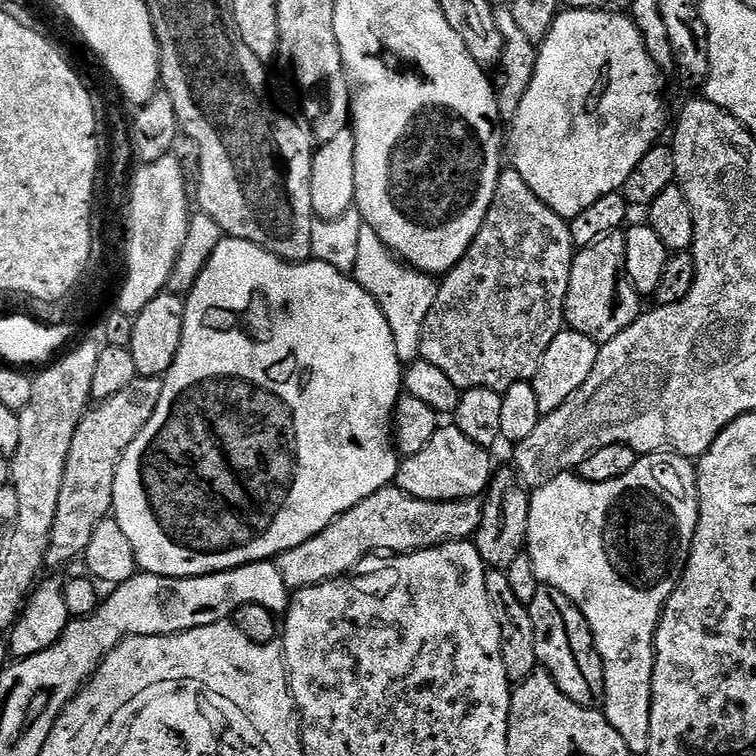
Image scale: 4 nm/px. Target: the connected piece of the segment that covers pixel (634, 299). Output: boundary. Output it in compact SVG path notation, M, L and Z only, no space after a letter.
M623 231L611 232L588 248L581 248L572 257L572 273L568 283L568 293L564 303L564 319L567 327L578 334L586 334L590 339L603 342L613 340L622 330L626 330L642 314L642 297L634 290L626 270L626 242Z

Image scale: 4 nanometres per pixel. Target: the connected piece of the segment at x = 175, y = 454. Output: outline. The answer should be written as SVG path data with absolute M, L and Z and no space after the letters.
M231 238L221 239L220 245L208 259L208 264L202 270L202 274L187 293L182 342L178 346L178 354L170 366L170 370L163 377L163 381L162 398L158 398L158 406L154 410L150 422L146 422L146 426L138 434L138 438L134 438L134 442L130 442L130 446L124 451L124 457L120 459L120 465L114 478L112 512L118 526L122 526L122 534L126 534L126 538L130 538L130 546L136 555L136 567L141 573L149 572L155 576L169 576L170 578L209 576L215 572L229 572L230 569L240 568L244 564L271 561L286 550L294 550L294 546L302 546L302 542L306 542L317 536L322 530L326 530L326 526L330 526L346 510L358 506L358 502L370 498L370 494L389 487L395 481L398 453L393 444L393 412L396 400L402 393L402 361L398 350L394 350L394 334L390 330L390 322L386 322L386 314L382 314L378 302L374 302L371 294L349 273L334 270L334 266L330 266L326 262L309 258L302 264L289 264L287 260L281 260L280 257L267 252L265 248L259 248L254 242Z

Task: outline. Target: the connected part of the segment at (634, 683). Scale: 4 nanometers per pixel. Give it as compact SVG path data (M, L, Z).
M674 452L641 455L629 472L610 482L586 482L578 474L552 476L531 493L526 554L545 588L562 590L586 618L604 663L602 711L610 726L622 734L634 754L648 751L652 675L656 661L656 628L670 594L688 564L700 517L693 461Z

